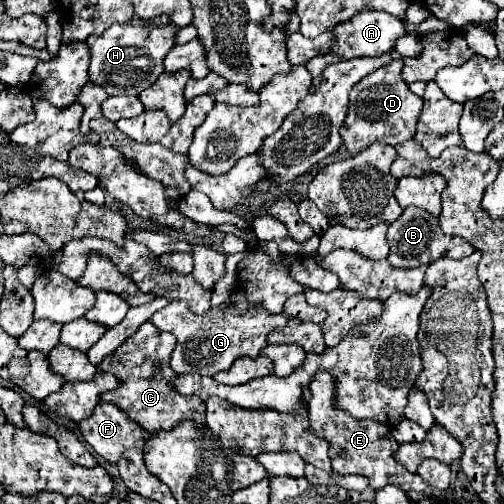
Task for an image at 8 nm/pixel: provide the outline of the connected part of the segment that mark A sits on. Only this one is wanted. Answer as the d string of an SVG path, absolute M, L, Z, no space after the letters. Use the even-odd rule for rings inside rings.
M369 10L369 12L361 12L355 18L335 26L335 34L337 34L337 42L333 44L331 52L319 54L307 62L307 70L311 72L313 78L319 78L323 74L325 66L331 66L333 62L343 62L343 60L351 60L351 58L359 58L359 56L381 56L381 54L393 50L395 42L407 32L399 18L379 12L379 10Z

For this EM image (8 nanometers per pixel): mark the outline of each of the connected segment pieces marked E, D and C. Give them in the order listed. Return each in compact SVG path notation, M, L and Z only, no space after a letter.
M319 370L315 380L309 384L309 390L309 430L329 442L329 458L337 474L363 474L369 478L369 486L373 490L381 490L387 484L395 484L401 490L417 492L427 488L427 482L423 482L419 474L411 474L393 458L397 440L391 436L389 426L373 420L355 420L349 414L341 414L341 410L333 408L333 378L327 372Z
M397 58L381 66L373 74L367 74L361 82L357 82L357 86L353 86L349 94L349 112L341 126L341 138L349 154L359 154L373 142L385 142L389 146L397 146L415 136L423 100L415 96L403 82L401 68L403 62Z
M151 322L141 324L135 336L127 338L113 354L105 356L103 362L97 366L97 372L113 374L119 380L119 386L115 390L103 392L99 402L117 404L129 416L129 420L137 422L149 434L159 430L171 430L177 422L183 420L205 424L203 400L193 396L181 396L171 386L173 378L177 378L177 374L169 368L169 358L173 348L175 348L173 334L159 330Z

